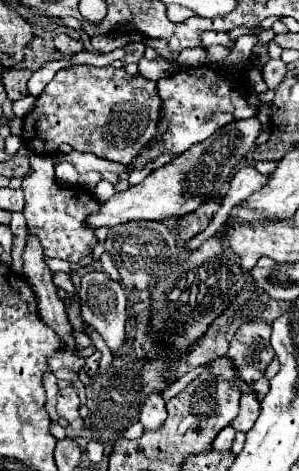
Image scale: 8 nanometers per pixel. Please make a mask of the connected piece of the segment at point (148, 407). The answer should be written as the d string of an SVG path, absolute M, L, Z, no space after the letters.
M164 389L162 391L154 391L142 403L142 409L140 409L140 417L138 419L140 419L140 423L146 429L158 429L166 421L166 403L164 403L162 393L164 393Z

